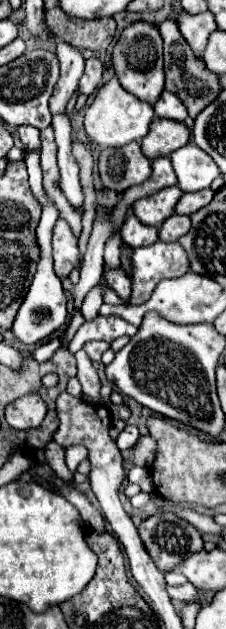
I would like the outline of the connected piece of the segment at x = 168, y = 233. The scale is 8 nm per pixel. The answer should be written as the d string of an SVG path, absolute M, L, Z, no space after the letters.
M172 214L162 226L160 226L160 240L162 242L176 242L190 230L190 218Z

